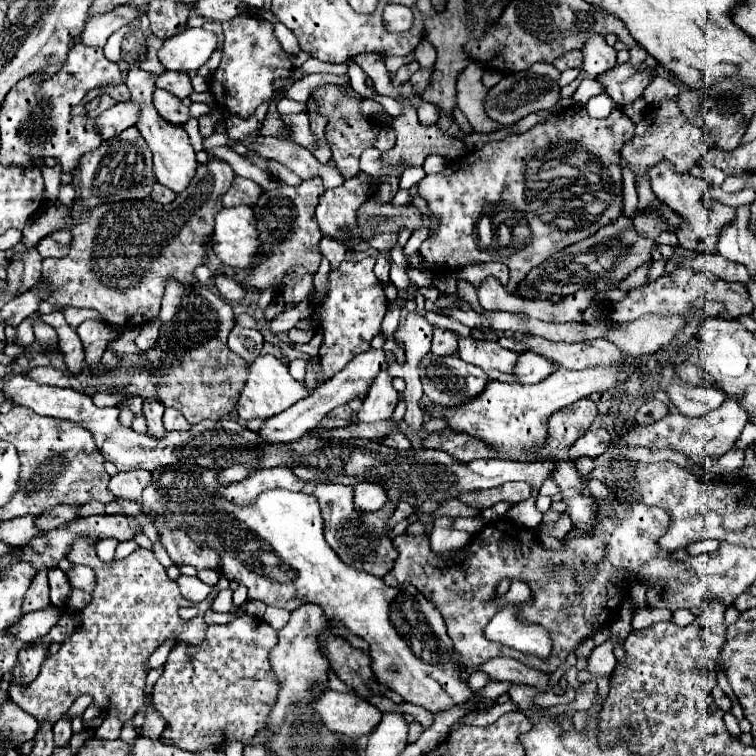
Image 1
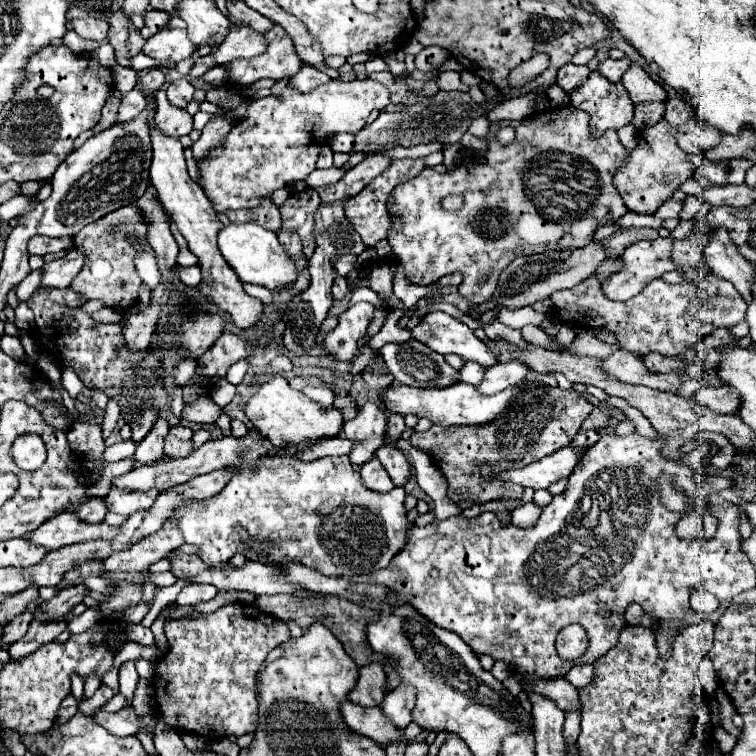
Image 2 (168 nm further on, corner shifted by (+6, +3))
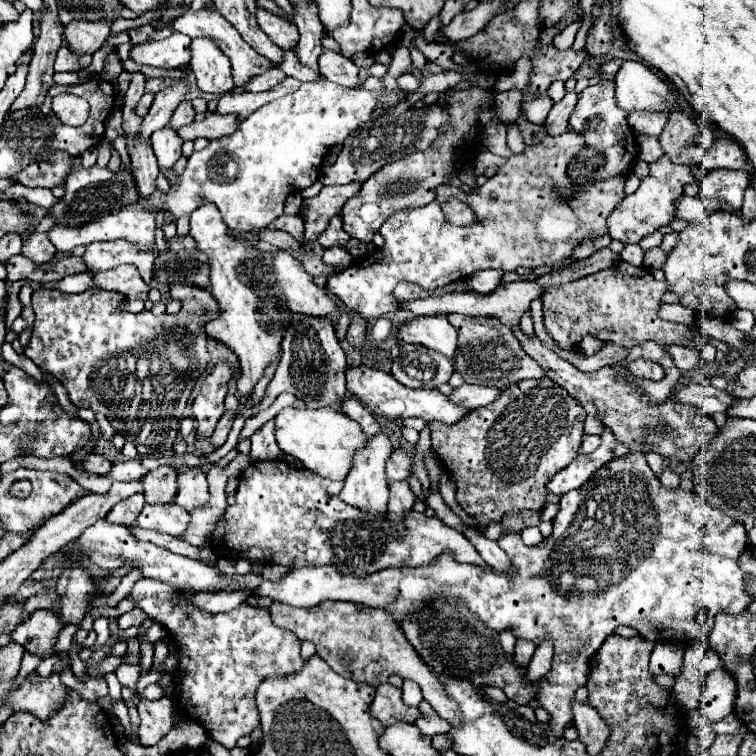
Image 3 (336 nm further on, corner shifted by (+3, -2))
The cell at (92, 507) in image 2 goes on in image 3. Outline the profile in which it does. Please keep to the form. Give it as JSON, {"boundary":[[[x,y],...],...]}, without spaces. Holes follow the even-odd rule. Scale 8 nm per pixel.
{"boundary":[[[132,495],[130,499],[124,499],[120,503],[116,503],[108,515],[106,515],[106,521],[110,523],[118,523],[118,525],[134,525],[138,513],[142,511],[144,507],[144,497],[142,495]]]}

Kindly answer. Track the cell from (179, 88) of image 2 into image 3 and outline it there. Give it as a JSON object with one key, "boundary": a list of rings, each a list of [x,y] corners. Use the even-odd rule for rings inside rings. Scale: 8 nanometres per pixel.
{"boundary":[[[182,101],[182,103],[176,107],[176,111],[174,111],[172,119],[170,119],[170,125],[172,125],[174,129],[180,129],[180,127],[184,127],[186,123],[192,123],[192,121],[194,121],[194,115],[196,115],[196,111],[192,109],[192,103],[190,103],[190,101]]]}

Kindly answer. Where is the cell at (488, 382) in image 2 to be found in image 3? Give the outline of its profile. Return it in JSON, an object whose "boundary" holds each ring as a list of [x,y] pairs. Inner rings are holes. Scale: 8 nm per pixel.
{"boundary":[[[464,383],[462,387],[458,387],[450,399],[458,405],[464,405],[468,409],[478,409],[478,407],[486,407],[492,401],[496,401],[496,397],[500,397],[502,389],[496,387],[488,387],[488,385],[470,385]]]}

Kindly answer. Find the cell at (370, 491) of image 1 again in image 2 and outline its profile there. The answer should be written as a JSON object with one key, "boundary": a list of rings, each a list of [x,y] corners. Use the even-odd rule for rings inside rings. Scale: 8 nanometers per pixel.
{"boundary":[[[373,458],[371,462],[361,466],[361,478],[367,488],[377,490],[377,492],[389,492],[393,488],[393,482],[391,482],[387,470],[383,468],[383,464],[377,458]]]}

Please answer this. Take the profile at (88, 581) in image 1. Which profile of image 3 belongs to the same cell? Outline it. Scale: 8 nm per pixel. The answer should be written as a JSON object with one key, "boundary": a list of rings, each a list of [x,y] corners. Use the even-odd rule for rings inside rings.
{"boundary":[[[152,579],[136,581],[126,599],[132,599],[138,609],[148,611],[174,639],[180,659],[174,677],[180,687],[178,709],[202,723],[208,737],[228,749],[260,725],[254,701],[258,685],[266,677],[286,677],[304,665],[300,657],[300,639],[292,631],[276,627],[268,609],[264,613],[262,607],[240,603],[228,613],[214,615],[192,607],[186,589],[180,591]]]}

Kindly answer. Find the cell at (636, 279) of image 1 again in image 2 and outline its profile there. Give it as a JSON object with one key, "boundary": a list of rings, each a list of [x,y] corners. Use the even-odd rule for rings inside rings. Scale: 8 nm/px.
{"boundary":[[[671,238],[641,240],[625,248],[623,252],[623,270],[605,280],[603,290],[607,298],[629,300],[635,296],[647,282],[663,276],[663,272],[673,270],[671,262]]]}

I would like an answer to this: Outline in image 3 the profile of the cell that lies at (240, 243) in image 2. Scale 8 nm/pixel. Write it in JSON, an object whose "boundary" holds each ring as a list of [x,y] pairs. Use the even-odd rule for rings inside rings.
{"boundary":[[[274,251],[272,269],[274,269],[274,289],[278,297],[286,303],[292,313],[306,313],[312,317],[332,317],[336,325],[338,303],[326,293],[326,289],[312,283],[300,261],[296,261],[286,251]]]}

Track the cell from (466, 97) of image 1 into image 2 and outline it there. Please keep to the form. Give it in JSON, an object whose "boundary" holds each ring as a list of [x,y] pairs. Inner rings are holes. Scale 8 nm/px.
{"boundary":[[[573,106],[545,110],[545,112],[541,112],[541,114],[533,114],[533,116],[527,116],[525,120],[517,120],[517,122],[509,122],[509,120],[493,122],[491,128],[489,128],[487,164],[477,164],[477,162],[465,160],[465,162],[463,162],[461,166],[457,166],[457,170],[451,172],[451,174],[449,174],[449,172],[437,174],[433,168],[427,166],[419,176],[415,176],[413,180],[409,180],[409,182],[405,182],[405,184],[399,184],[399,186],[393,190],[393,194],[391,194],[391,206],[389,206],[389,202],[387,202],[387,216],[389,216],[389,218],[399,216],[401,222],[403,222],[403,226],[401,226],[401,228],[395,228],[395,222],[391,220],[391,226],[389,226],[389,230],[387,230],[387,240],[389,240],[389,246],[391,246],[391,260],[385,262],[383,258],[379,258],[379,260],[373,260],[373,264],[367,262],[365,268],[359,272],[359,276],[355,278],[355,284],[353,284],[353,286],[355,286],[355,288],[357,288],[357,286],[371,288],[373,292],[379,294],[379,298],[381,298],[385,304],[389,302],[389,306],[393,306],[393,304],[397,304],[397,296],[393,294],[395,264],[403,268],[405,278],[407,278],[411,284],[415,284],[415,286],[429,286],[429,284],[437,282],[439,278],[443,278],[445,274],[451,274],[451,272],[457,272],[457,270],[459,270],[459,272],[463,272],[463,276],[465,276],[465,280],[463,280],[463,284],[461,284],[461,288],[459,288],[459,294],[465,296],[465,298],[467,298],[469,302],[473,302],[473,304],[483,304],[485,300],[489,300],[489,296],[493,294],[493,288],[495,288],[495,286],[491,286],[489,282],[487,282],[487,284],[479,284],[479,280],[481,280],[483,276],[493,276],[493,278],[495,278],[503,268],[507,268],[507,266],[515,260],[515,256],[541,254],[541,252],[547,252],[547,250],[583,248],[585,244],[591,242],[591,238],[593,238],[593,234],[595,234],[595,230],[597,230],[599,226],[613,224],[617,218],[621,218],[621,216],[627,212],[627,208],[625,208],[625,204],[623,204],[623,200],[621,200],[617,188],[613,186],[613,176],[617,174],[617,170],[621,168],[621,164],[627,160],[627,156],[629,156],[629,152],[621,146],[617,132],[605,132],[605,136],[601,136],[601,138],[591,138],[591,132],[589,132],[589,116],[585,116],[585,112],[575,110]],[[505,126],[511,126],[511,128],[515,130],[515,140],[513,140],[511,144],[507,144],[507,146],[503,146],[503,144],[497,140],[499,128],[505,128]],[[447,194],[461,194],[461,196],[465,198],[465,202],[463,202],[463,206],[461,206],[459,212],[445,212],[445,210],[441,210],[441,198],[447,196]]]}

